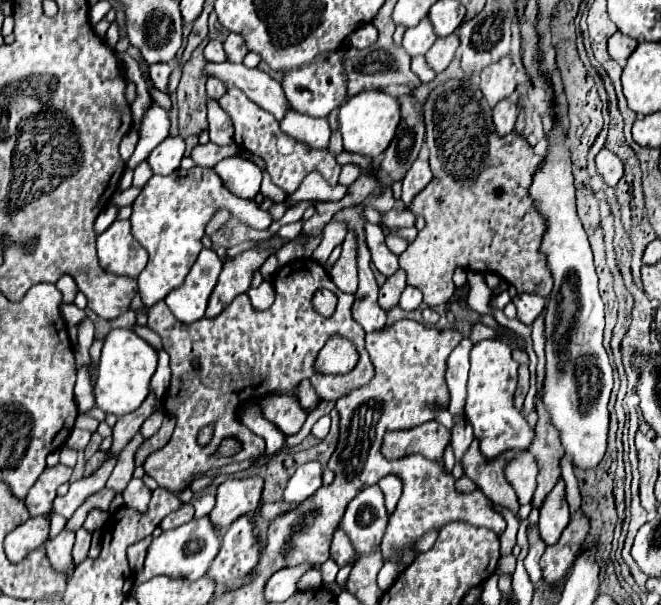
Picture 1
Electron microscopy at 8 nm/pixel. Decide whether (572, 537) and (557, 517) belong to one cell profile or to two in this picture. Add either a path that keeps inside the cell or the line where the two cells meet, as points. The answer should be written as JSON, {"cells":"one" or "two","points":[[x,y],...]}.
{"cells":"two","points":[[546,546],[557,545],[557,542],[559,542],[559,540],[561,539],[561,534],[565,531],[565,528],[568,528],[572,516]]}

